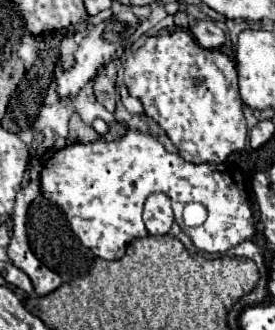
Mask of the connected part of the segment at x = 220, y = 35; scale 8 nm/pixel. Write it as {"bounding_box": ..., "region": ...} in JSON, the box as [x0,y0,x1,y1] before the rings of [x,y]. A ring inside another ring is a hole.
{"bounding_box":[191,21,225,49],"region":[[[197,21],[191,33],[205,49],[219,49],[225,43],[225,33],[213,21]]]}

